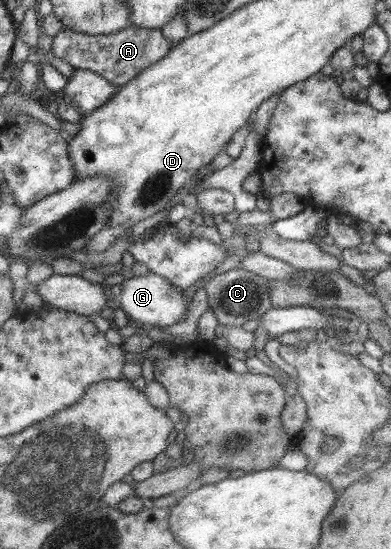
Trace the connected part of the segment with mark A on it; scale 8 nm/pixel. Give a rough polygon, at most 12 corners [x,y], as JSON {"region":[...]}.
{"region":[[62,29],[49,55],[119,88],[171,47],[159,29]]}

